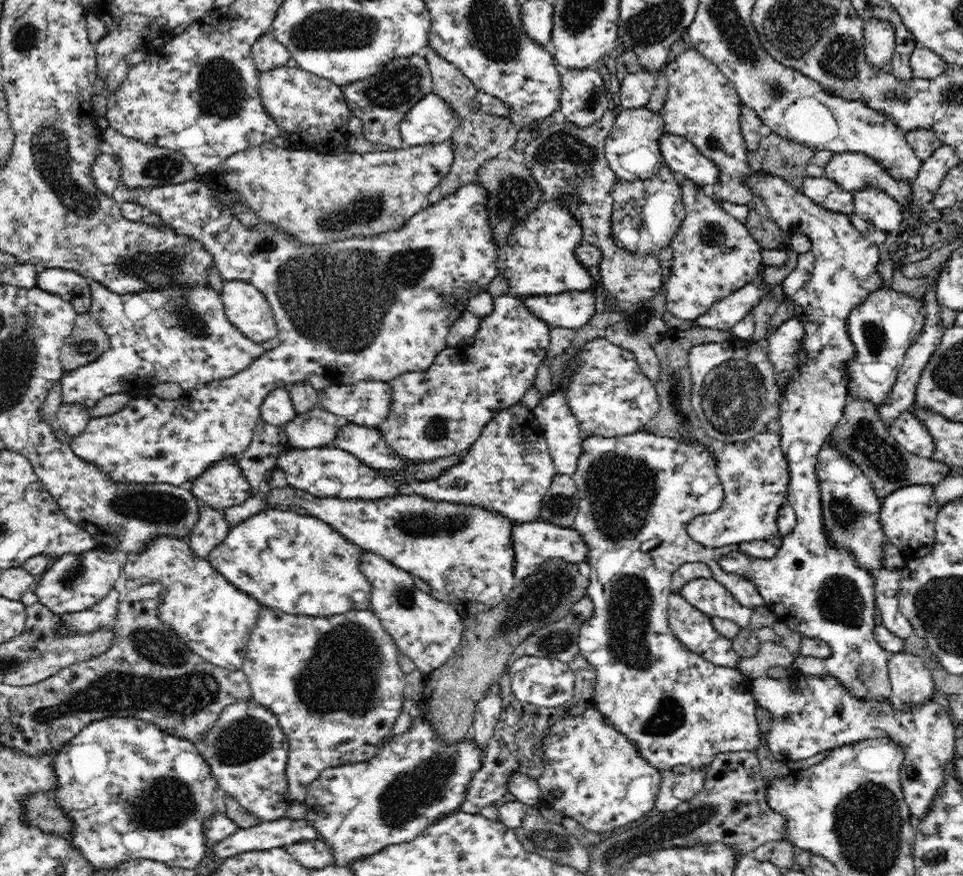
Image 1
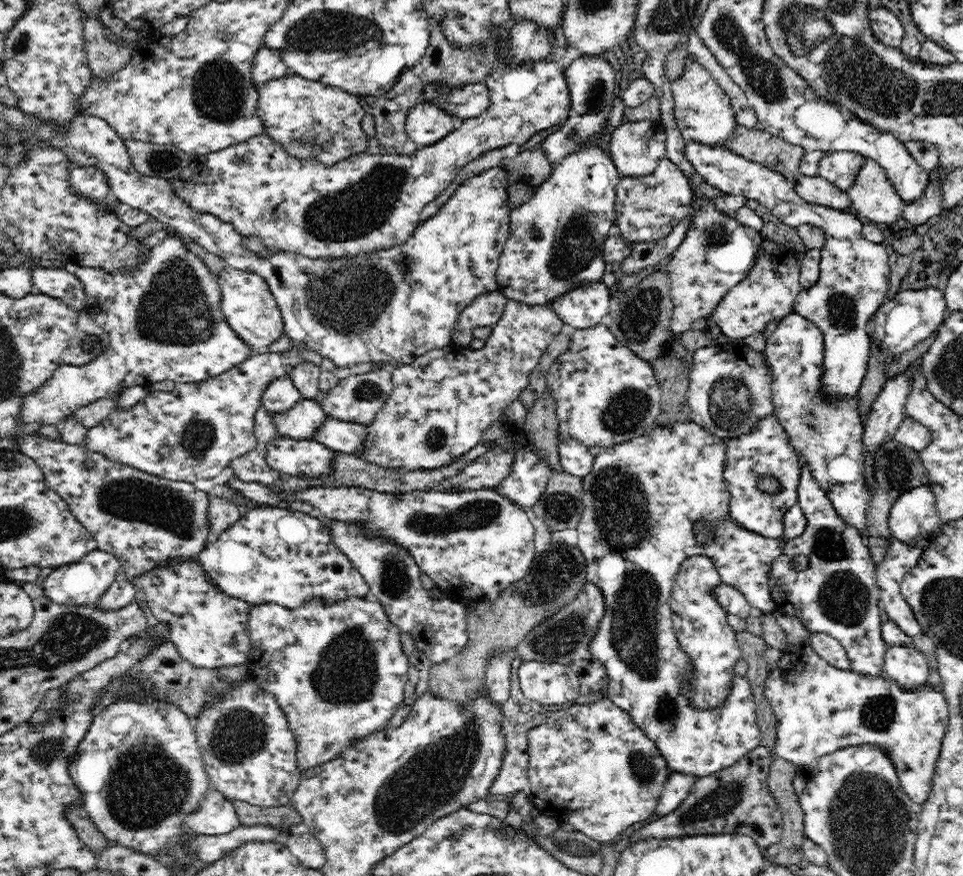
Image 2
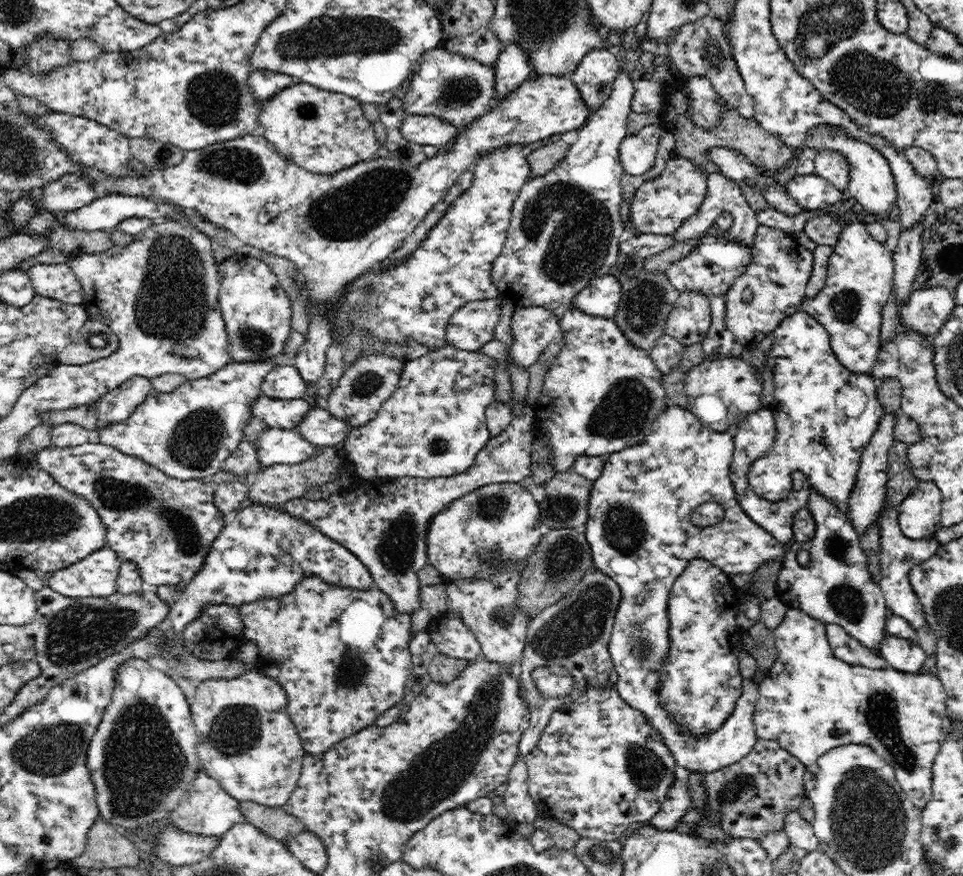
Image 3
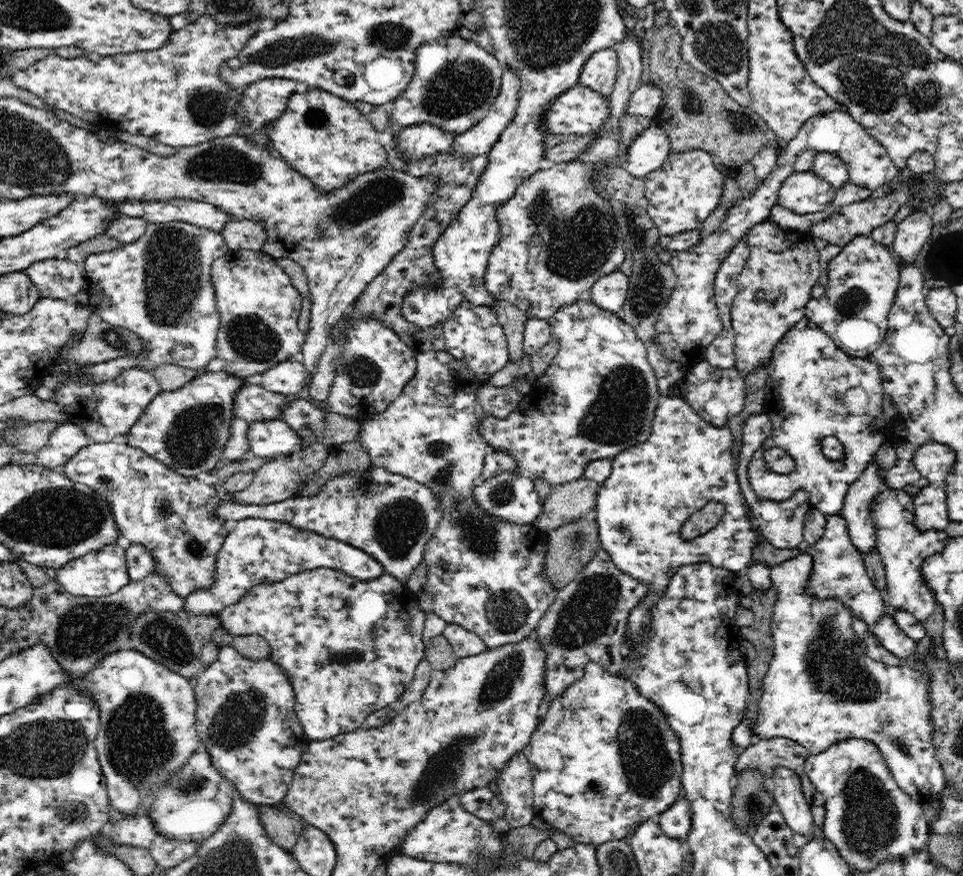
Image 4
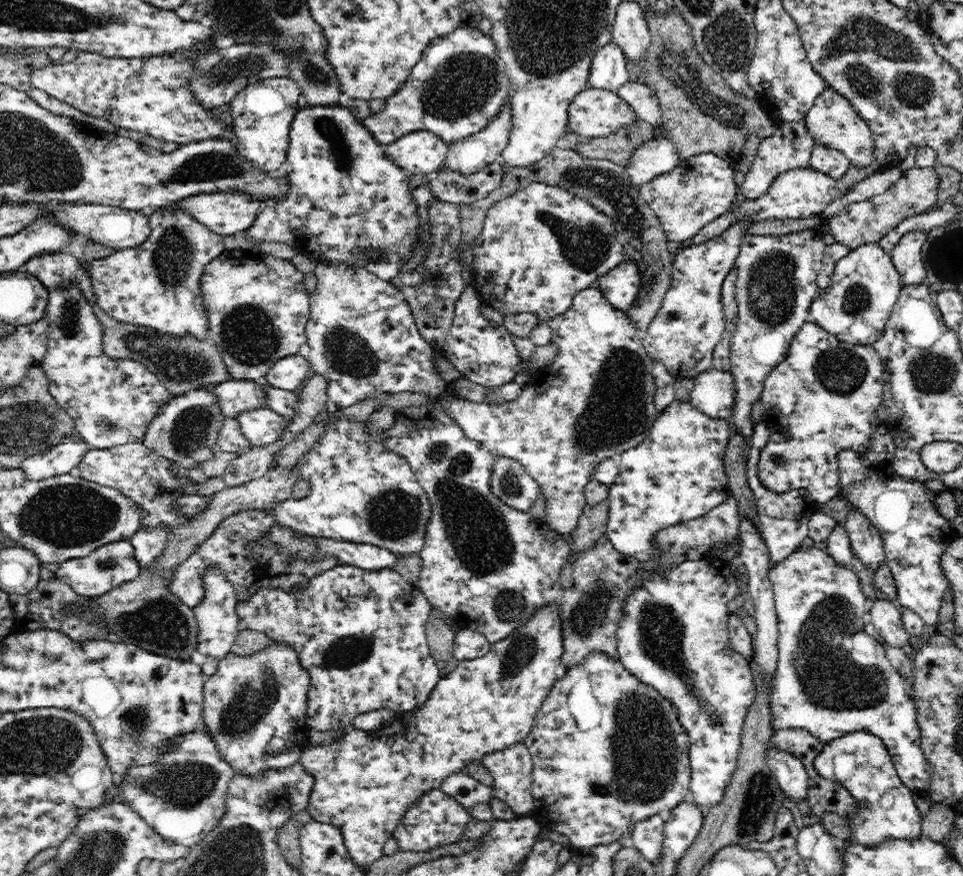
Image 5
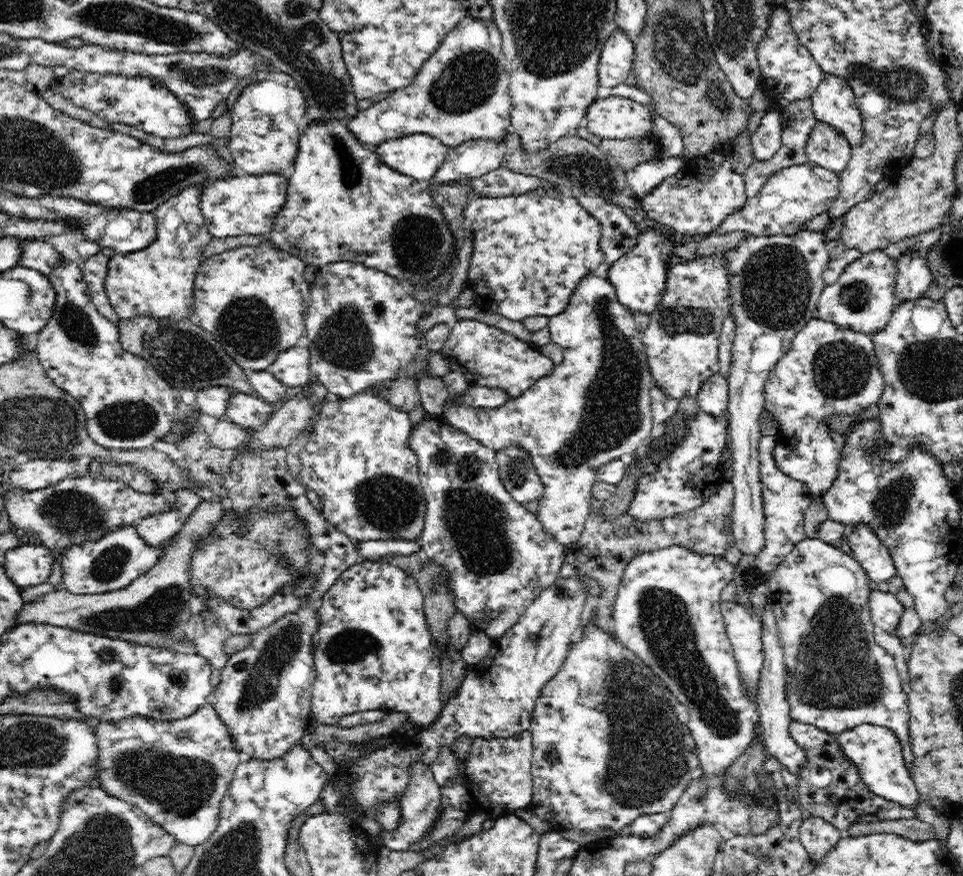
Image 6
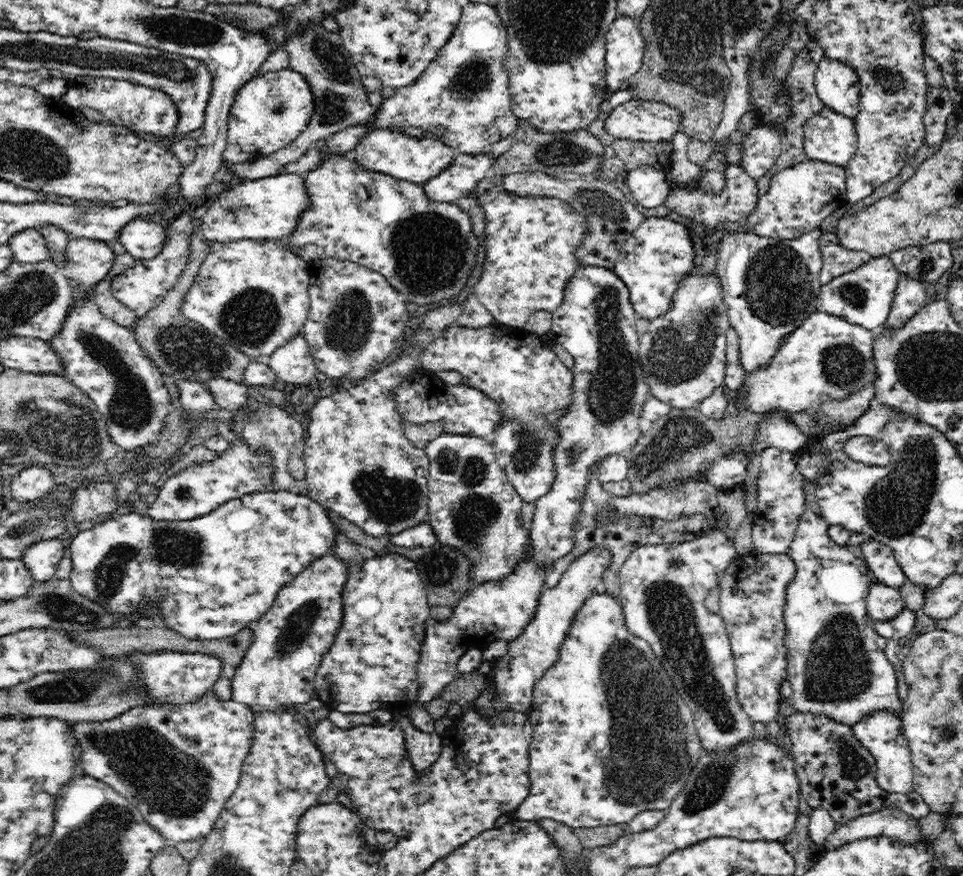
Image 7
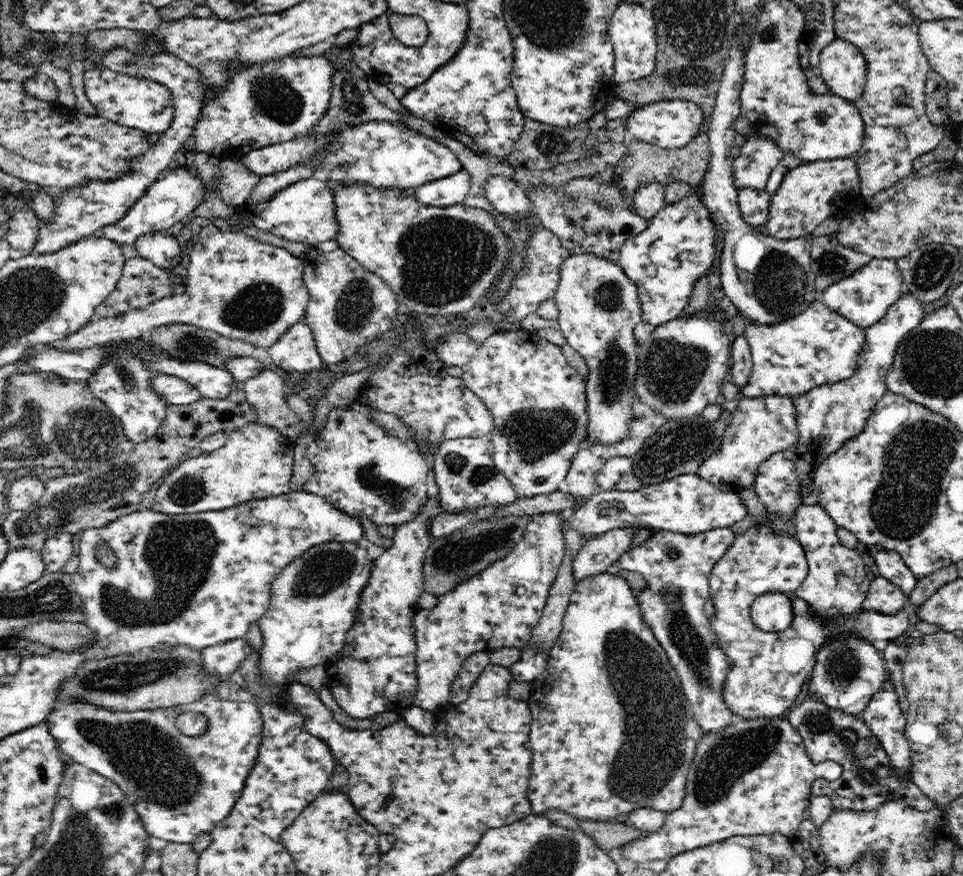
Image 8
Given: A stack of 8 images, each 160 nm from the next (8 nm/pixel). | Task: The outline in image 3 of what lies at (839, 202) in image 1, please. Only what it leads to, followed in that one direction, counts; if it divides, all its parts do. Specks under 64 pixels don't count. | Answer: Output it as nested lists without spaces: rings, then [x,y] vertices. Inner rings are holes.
[[[797,174],[784,187],[794,202],[811,211],[834,206],[846,196],[846,192],[816,174]]]

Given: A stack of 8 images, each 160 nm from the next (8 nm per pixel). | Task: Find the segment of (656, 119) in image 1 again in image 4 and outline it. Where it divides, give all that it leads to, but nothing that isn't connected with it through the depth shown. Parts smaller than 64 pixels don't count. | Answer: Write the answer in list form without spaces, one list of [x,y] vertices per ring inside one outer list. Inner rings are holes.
[[[653,123],[627,146],[627,151],[622,168],[638,178],[658,170],[673,153],[668,135]]]

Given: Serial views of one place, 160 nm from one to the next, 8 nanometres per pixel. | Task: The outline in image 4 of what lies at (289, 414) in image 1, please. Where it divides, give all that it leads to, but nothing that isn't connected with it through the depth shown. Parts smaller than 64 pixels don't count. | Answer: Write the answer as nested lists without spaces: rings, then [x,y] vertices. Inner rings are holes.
[[[288,359],[279,362],[268,371],[262,372],[256,381],[269,392],[292,398],[304,395],[309,383],[308,374],[308,370],[302,362]]]

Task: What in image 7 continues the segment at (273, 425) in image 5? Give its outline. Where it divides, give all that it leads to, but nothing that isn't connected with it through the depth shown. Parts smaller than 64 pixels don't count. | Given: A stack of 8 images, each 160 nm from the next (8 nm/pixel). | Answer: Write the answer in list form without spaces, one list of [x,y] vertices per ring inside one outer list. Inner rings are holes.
[[[223,377],[209,378],[204,384],[214,396],[217,408],[226,408],[226,410],[236,412],[248,406],[249,395],[246,384],[226,380]]]

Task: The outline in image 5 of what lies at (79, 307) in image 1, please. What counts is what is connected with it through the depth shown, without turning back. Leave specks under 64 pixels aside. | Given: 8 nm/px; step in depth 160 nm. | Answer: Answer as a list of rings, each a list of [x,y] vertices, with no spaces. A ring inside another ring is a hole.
[[[61,251],[34,256],[22,270],[33,274],[50,291],[57,285],[74,285],[79,278],[80,265],[75,254]]]

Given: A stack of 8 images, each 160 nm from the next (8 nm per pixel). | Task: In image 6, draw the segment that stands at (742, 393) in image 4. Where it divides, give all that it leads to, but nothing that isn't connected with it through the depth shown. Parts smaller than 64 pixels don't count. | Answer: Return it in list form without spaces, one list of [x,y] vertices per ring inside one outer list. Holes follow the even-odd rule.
[[[720,374],[712,376],[712,378],[704,382],[704,386],[695,400],[706,414],[714,417],[727,414],[727,404],[729,402],[727,378]]]

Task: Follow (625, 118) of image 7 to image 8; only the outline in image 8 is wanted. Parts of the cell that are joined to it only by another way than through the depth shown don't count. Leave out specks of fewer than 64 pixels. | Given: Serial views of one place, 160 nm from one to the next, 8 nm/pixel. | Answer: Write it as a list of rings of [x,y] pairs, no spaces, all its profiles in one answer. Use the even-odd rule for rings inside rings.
[[[688,100],[658,101],[641,106],[632,106],[627,112],[625,128],[634,138],[644,143],[661,146],[665,150],[687,146],[703,124],[703,109]]]

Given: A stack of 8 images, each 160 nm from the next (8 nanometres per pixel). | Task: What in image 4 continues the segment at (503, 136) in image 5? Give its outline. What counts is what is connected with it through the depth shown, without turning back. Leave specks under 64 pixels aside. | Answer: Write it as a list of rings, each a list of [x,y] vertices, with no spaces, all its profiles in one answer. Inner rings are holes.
[[[512,67],[505,68],[499,95],[491,110],[474,127],[455,135],[451,146],[459,158],[470,160],[476,156],[487,157],[490,149],[499,141],[501,132],[515,117],[520,98],[520,75]]]

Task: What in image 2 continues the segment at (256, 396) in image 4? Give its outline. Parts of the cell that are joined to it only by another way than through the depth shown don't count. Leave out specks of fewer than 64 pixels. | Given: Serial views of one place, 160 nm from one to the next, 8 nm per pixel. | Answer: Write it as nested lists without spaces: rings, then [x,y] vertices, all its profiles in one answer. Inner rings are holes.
[[[313,399],[302,400],[286,412],[271,414],[277,432],[294,440],[312,440],[317,430],[329,418],[326,411]]]

